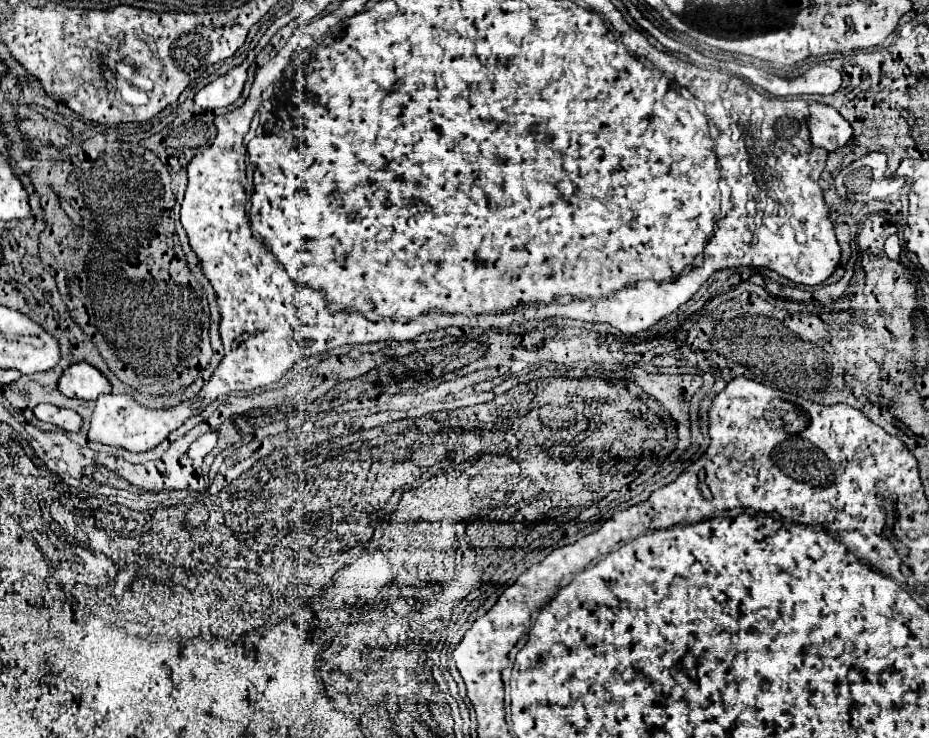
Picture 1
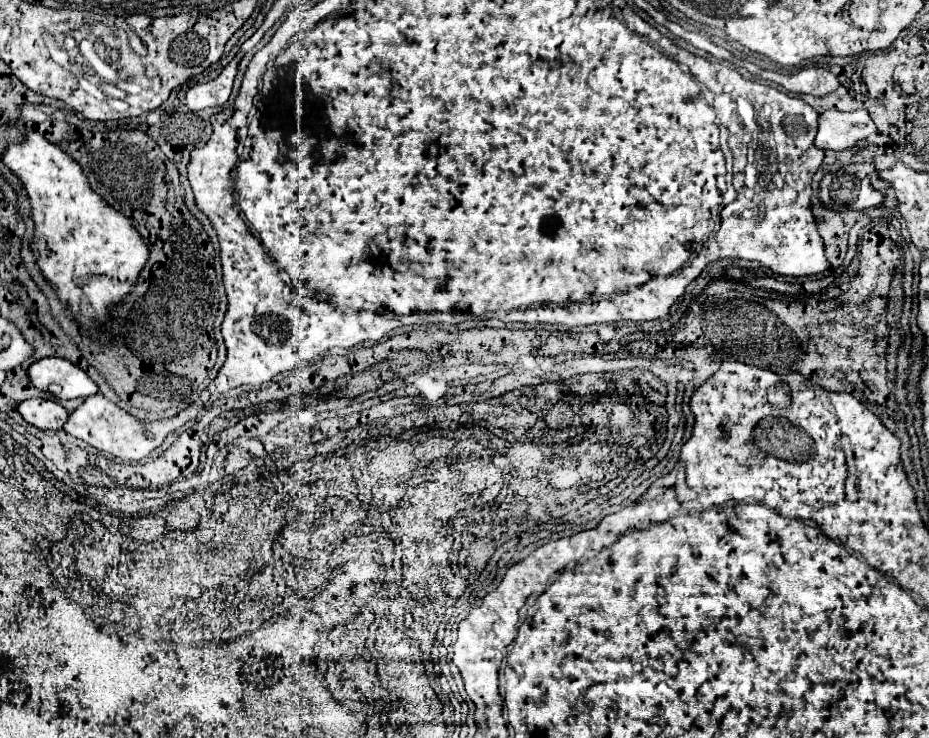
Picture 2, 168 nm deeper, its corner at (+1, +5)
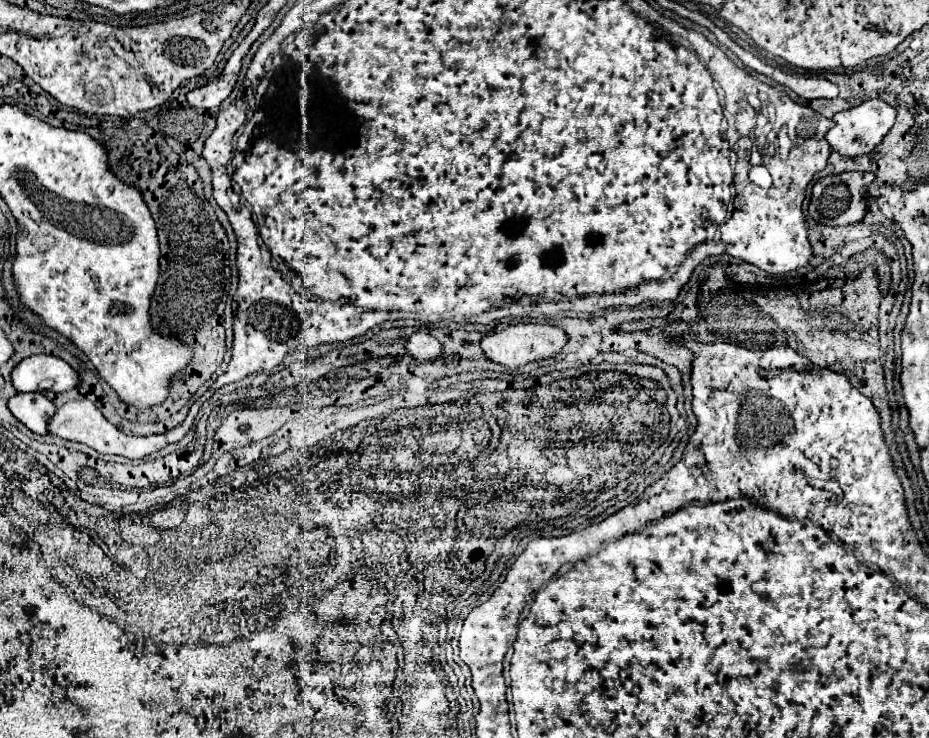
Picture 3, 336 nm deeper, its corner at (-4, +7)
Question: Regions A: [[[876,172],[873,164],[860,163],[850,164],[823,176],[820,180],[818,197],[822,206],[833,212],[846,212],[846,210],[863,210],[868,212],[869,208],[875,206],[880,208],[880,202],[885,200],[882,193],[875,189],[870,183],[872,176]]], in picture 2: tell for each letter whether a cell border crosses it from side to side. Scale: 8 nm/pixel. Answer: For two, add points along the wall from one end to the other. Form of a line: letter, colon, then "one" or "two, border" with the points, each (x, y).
A: one

